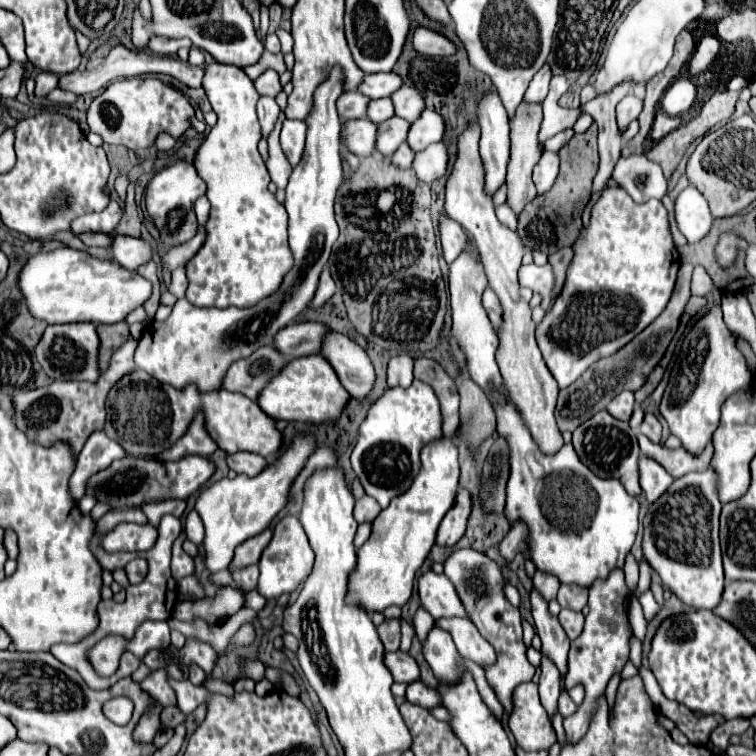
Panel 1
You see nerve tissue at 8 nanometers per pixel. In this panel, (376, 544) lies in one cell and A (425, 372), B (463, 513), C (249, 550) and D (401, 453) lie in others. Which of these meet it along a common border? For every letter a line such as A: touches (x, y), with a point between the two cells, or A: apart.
A: touches (450, 438)
B: touches (444, 515)
C: apart
D: touches (418, 472)

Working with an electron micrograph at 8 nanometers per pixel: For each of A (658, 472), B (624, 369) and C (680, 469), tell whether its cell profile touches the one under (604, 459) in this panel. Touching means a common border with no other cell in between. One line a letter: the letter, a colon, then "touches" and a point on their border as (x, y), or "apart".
A: touches (638, 475)
B: touches (588, 418)
C: touches (638, 443)

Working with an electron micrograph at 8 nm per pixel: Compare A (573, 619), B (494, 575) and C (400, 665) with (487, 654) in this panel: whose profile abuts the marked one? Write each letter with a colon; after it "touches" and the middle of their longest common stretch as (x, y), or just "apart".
A: apart
B: touches (484, 639)
C: apart

